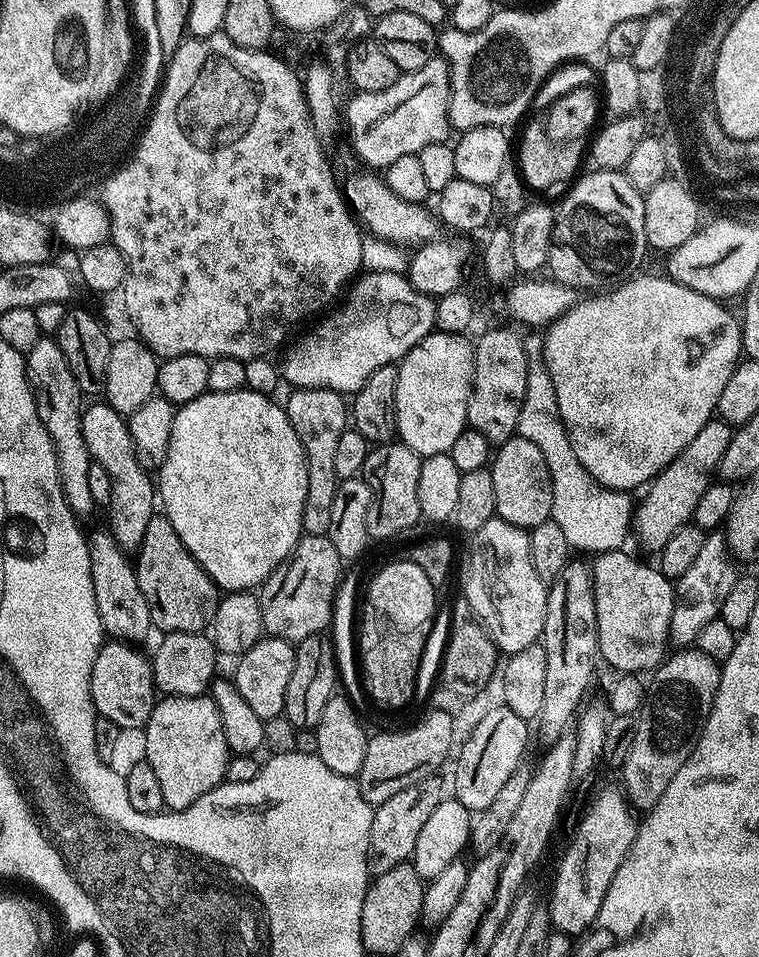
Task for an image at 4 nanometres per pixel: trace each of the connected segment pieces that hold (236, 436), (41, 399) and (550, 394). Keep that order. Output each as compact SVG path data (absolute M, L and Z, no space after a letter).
M241 390L238 392L205 392L204 395L194 398L194 402L179 405L174 418L174 426L170 430L170 450L166 462L158 469L158 500L164 508L163 515L168 517L170 526L178 534L178 538L186 546L186 550L206 570L206 574L216 583L216 587L225 593L247 592L263 585L269 574L282 561L291 556L296 549L296 543L304 532L302 526L302 510L306 502L306 478L308 477L308 463L304 460L302 442L290 426L290 418L283 407L275 404L272 396L263 396L257 392Z
M41 338L34 342L32 349L26 353L26 367L28 384L36 394L38 418L46 426L52 439L54 454L58 458L58 474L64 497L70 510L76 513L77 517L84 518L90 515L97 505L90 495L90 466L94 461L88 453L86 438L82 438L82 393L79 384L75 381L70 363L66 362L66 355L56 338Z
M532 330L523 337L526 350L526 398L522 398L522 410L518 414L518 426L516 431L526 442L534 442L538 450L542 450L542 458L546 458L546 470L550 470L548 481L554 490L554 502L552 503L552 519L558 522L558 527L564 533L566 542L577 553L614 552L625 547L624 539L633 531L632 518L634 515L634 500L627 492L619 492L616 488L603 488L597 480L578 462L578 454L574 454L574 446L570 446L570 438L566 434L566 426L562 422L562 414L558 410L558 394L554 394L554 382L550 382L550 374L544 365L544 337L539 331Z

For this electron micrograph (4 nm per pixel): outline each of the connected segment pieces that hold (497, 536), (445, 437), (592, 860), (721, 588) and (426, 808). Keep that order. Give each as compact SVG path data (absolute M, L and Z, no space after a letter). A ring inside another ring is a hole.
M495 515L474 533L473 540L476 541L472 544L468 581L462 596L468 600L473 616L487 629L501 653L526 650L526 646L537 643L544 635L549 590L549 585L534 574L528 532Z
M429 332L422 342L412 347L398 364L398 390L396 391L396 436L399 443L417 452L421 458L448 453L450 446L468 427L468 399L472 397L472 371L474 370L473 341L458 332Z
M604 788L593 798L556 868L552 898L546 907L553 929L571 938L583 936L592 927L594 918L598 918L602 898L606 898L606 890L610 890L610 882L614 882L614 874L618 874L618 866L622 866L636 837L638 816L635 816L634 805L616 788Z
M709 531L702 542L702 551L698 553L698 559L674 584L676 601L674 614L670 614L668 639L677 649L683 650L695 645L702 626L718 619L722 602L726 602L726 594L730 594L730 586L734 586L738 575L735 566L737 567L727 548L723 531Z
M443 775L427 776L422 782L414 782L414 786L406 786L394 798L386 798L386 802L375 805L370 822L370 846L368 847L368 871L373 877L386 874L386 870L394 870L394 866L409 863L414 854L414 846L418 846L418 833L430 818L431 812L438 807L438 802L446 798Z

